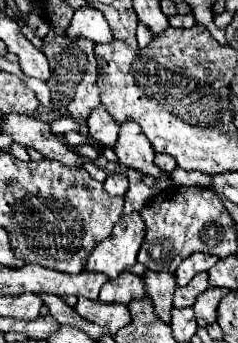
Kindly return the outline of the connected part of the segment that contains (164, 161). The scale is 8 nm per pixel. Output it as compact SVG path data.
M155 153L155 165L161 169L161 171L173 171L177 167L177 161L165 153Z

